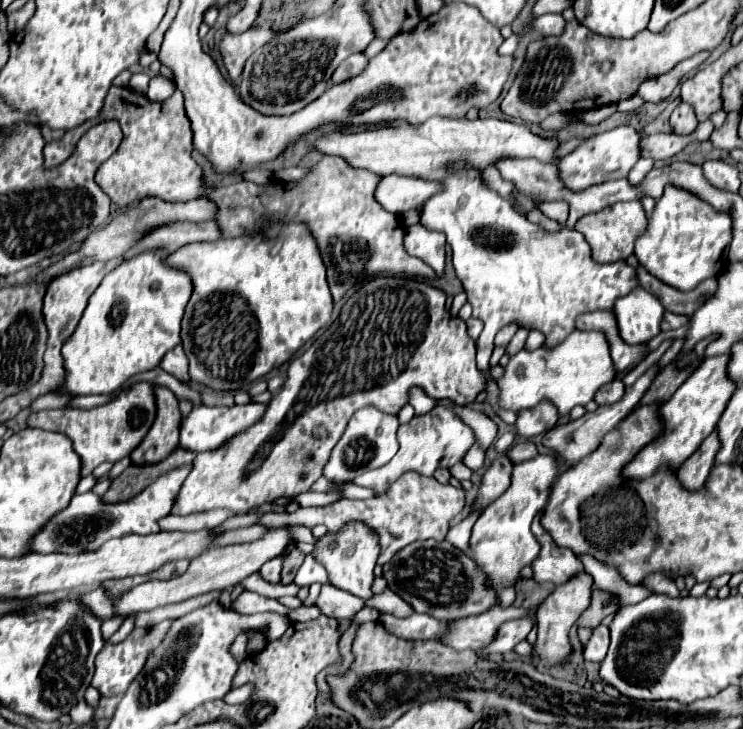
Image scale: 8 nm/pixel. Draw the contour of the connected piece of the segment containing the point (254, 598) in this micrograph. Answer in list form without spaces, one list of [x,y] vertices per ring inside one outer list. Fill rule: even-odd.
[[[243,591],[233,603],[233,609],[243,615],[273,612],[288,617],[290,609],[277,600],[269,599],[250,591]]]

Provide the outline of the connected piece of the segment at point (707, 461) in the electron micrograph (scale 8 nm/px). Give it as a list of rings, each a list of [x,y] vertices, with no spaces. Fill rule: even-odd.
[[[712,431],[704,439],[704,443],[698,447],[698,451],[692,453],[678,469],[678,479],[682,481],[682,485],[686,489],[696,491],[706,483],[708,473],[710,473],[710,469],[714,465],[716,451],[720,451],[720,441],[718,441],[716,431]]]

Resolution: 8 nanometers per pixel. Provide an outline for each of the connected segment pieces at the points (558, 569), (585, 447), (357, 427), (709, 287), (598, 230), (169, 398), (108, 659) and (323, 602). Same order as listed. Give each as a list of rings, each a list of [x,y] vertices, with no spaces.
[[[544,509],[534,517],[531,525],[531,530],[541,545],[538,557],[532,561],[534,579],[538,583],[550,581],[554,585],[562,585],[568,579],[572,579],[578,571],[582,571],[582,563],[572,551],[558,547],[554,539],[544,531],[540,524],[543,512]]]
[[[652,365],[632,387],[626,389],[624,397],[622,397],[618,403],[606,405],[606,407],[598,407],[594,413],[586,413],[586,415],[584,415],[582,419],[578,419],[578,421],[570,421],[570,423],[566,423],[566,425],[560,425],[560,427],[550,429],[550,431],[544,435],[544,445],[546,445],[548,449],[552,449],[554,455],[560,455],[562,459],[566,459],[570,465],[578,463],[582,457],[590,455],[590,453],[600,445],[602,437],[604,437],[608,431],[612,431],[612,429],[638,405],[638,401],[640,401],[642,395],[648,391],[648,387],[652,385],[652,381],[654,381],[654,377],[658,375],[658,371],[660,371],[658,365]]]
[[[376,407],[358,409],[346,427],[346,433],[332,449],[328,463],[324,465],[324,477],[330,481],[348,481],[362,475],[364,471],[386,465],[396,455],[396,429],[398,429],[396,415],[382,413]]]
[[[644,267],[638,269],[638,279],[640,279],[640,285],[652,293],[654,297],[660,299],[660,303],[666,307],[666,311],[672,311],[672,313],[678,313],[678,315],[686,315],[688,319],[698,311],[698,307],[710,297],[716,293],[716,279],[706,279],[704,283],[700,283],[700,287],[692,289],[690,293],[684,293],[684,291],[676,291],[674,287],[668,287],[666,283],[662,283],[660,279],[652,277]]]
[[[628,201],[628,203],[616,203],[610,207],[604,207],[598,213],[588,213],[576,223],[576,231],[580,231],[586,241],[592,247],[592,259],[598,263],[612,263],[620,259],[628,259],[634,253],[634,241],[640,233],[644,233],[648,225],[646,213],[642,209],[640,201]]]
[[[154,385],[156,395],[156,419],[142,439],[142,443],[132,451],[134,465],[146,465],[162,461],[172,449],[178,447],[178,433],[180,433],[180,409],[176,395],[162,385]]]
[[[162,621],[160,625],[148,627],[148,629],[134,629],[124,641],[116,643],[116,645],[104,645],[104,649],[96,655],[96,673],[92,679],[92,687],[96,687],[100,691],[100,695],[104,695],[104,697],[122,695],[128,689],[128,685],[132,683],[132,679],[142,671],[148,651],[160,645],[162,637],[170,629],[170,623],[172,621]]]
[[[330,583],[322,585],[320,597],[314,603],[322,615],[326,617],[336,617],[336,619],[348,619],[352,621],[354,615],[366,607],[366,603],[360,597],[352,597],[350,593],[332,587]]]

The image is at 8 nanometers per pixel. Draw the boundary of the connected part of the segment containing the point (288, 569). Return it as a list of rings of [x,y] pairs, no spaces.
[[[292,549],[292,551],[286,555],[286,559],[284,559],[284,569],[282,569],[282,581],[280,581],[282,585],[288,585],[288,583],[294,581],[294,575],[296,575],[298,567],[302,565],[302,561],[304,561],[304,553],[298,551],[298,549]]]

